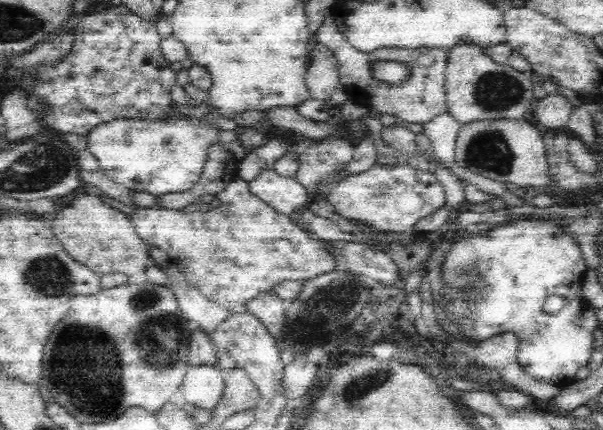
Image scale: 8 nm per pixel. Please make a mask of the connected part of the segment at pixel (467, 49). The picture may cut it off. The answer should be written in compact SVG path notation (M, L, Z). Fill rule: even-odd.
M465 41L447 50L449 59L445 65L445 94L447 112L463 125L485 119L521 119L533 110L537 100L533 84L527 73L509 67L507 63L495 63L481 47Z

